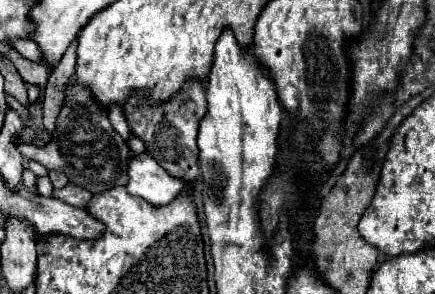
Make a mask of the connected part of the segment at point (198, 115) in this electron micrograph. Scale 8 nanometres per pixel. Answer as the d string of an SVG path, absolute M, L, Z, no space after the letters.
M200 82L186 84L186 88L182 90L182 96L170 100L168 104L160 104L160 106L142 104L140 106L138 102L130 102L124 106L124 114L134 136L138 136L146 144L148 154L160 166L164 166L172 176L184 178L190 184L194 184L200 178L196 136L198 136L198 124L206 114L206 94Z

